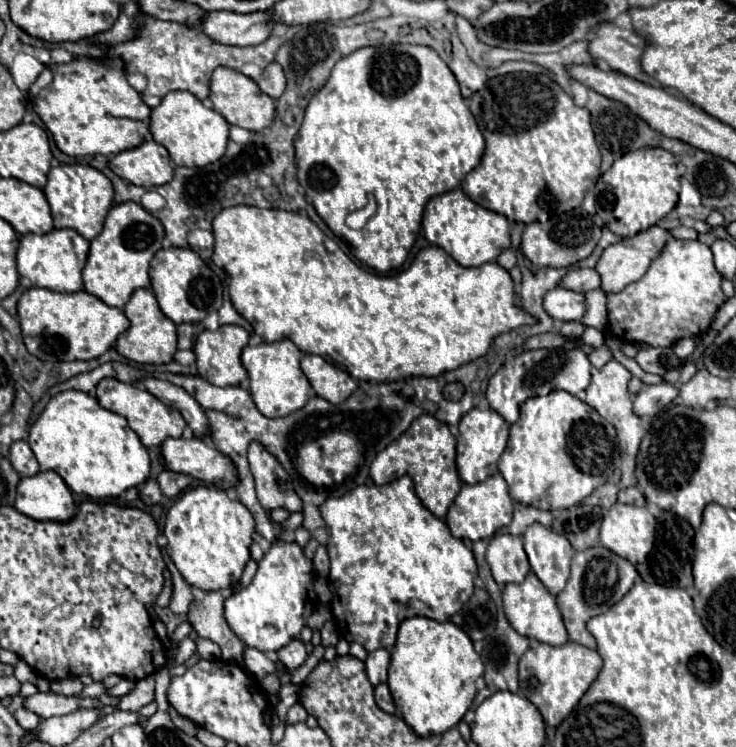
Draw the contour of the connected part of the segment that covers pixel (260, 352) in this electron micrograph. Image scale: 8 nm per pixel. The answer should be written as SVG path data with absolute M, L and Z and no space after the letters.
M289 339L277 343L261 343L257 347L247 345L245 351L241 353L243 367L247 369L251 379L249 393L257 409L265 417L285 417L307 403L311 385L299 367L299 359L301 359L301 351Z

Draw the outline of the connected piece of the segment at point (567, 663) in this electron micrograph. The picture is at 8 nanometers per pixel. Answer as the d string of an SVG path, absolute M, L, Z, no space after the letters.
M569 641L563 647L535 643L519 659L519 695L527 697L541 711L547 725L557 727L573 711L581 695L591 687L593 679L597 679L601 665L603 661L599 653L579 643Z

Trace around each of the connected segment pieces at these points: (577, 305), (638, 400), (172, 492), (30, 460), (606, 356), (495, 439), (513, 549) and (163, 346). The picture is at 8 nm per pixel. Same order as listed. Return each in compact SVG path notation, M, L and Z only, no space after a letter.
M555 287L545 295L543 307L545 313L555 321L579 321L585 313L585 299L581 293Z
M669 383L661 385L647 385L643 387L633 401L633 413L641 417L653 417L659 409L669 405L677 397L679 389Z
M165 469L165 471L157 477L157 481L159 481L161 491L163 491L165 497L177 497L181 491L185 491L185 489L193 483L193 477Z
M15 441L15 443L11 445L9 461L13 463L13 469L15 469L21 477L35 475L35 473L39 471L39 463L37 463L31 447L27 445L27 441Z
M603 345L603 347L599 347L599 349L595 349L595 351L591 351L591 353L587 353L589 355L589 361L591 361L591 367L593 369L599 369L599 367L603 367L607 361L611 361L613 357L611 357L611 353L609 353L609 349Z
M471 409L469 413L463 415L459 423L459 437L457 437L457 469L459 477L465 483L479 483L485 481L489 475L497 473L497 463L499 457L507 445L509 439L509 423L495 413L493 409Z
M499 533L487 547L487 563L497 585L521 583L529 573L529 561L523 551L521 537Z
M137 289L129 303L123 307L123 313L127 315L129 319L129 329L125 333L121 333L117 337L117 345L115 349L131 359L131 361L137 361L137 363L155 363L155 365L161 365L161 363L169 363L173 359L173 353L177 351L177 327L171 319L167 319L159 305L157 305L157 299L155 295L151 293L151 289Z

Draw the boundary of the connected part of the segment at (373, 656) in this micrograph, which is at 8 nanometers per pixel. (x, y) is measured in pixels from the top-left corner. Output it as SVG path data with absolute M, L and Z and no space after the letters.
M387 649L371 651L365 659L365 667L367 667L367 677L373 685L385 683L387 681L387 667L389 667L389 651Z

